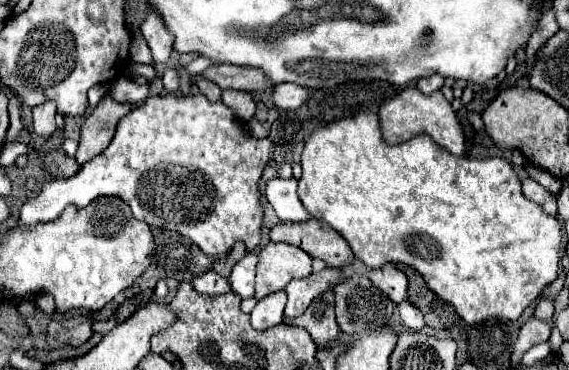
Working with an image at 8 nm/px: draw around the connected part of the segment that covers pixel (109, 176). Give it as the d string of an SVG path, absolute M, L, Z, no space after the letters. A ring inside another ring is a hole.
M203 95L149 97L143 105L139 105L119 121L113 141L101 155L87 161L73 177L53 179L45 183L37 197L29 199L21 207L21 223L49 223L61 217L67 205L85 207L97 197L113 195L123 199L133 209L135 219L145 221L147 225L179 231L211 257L225 255L235 241L243 241L251 251L259 245L261 237L263 209L259 203L257 181L261 179L263 169L269 163L269 155L271 141L253 139L241 127L235 113L221 101L209 103Z

